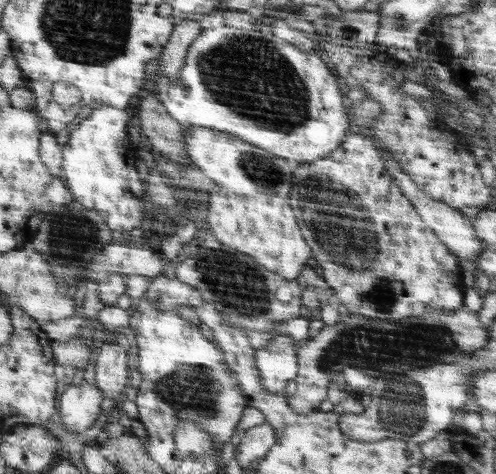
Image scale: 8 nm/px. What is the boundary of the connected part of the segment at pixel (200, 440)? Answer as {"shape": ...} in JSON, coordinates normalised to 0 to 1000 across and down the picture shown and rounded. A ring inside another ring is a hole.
{"shape":[[[389,886],[363,888],[353,909],[355,947],[367,960],[409,966],[429,949],[423,918]]]}

